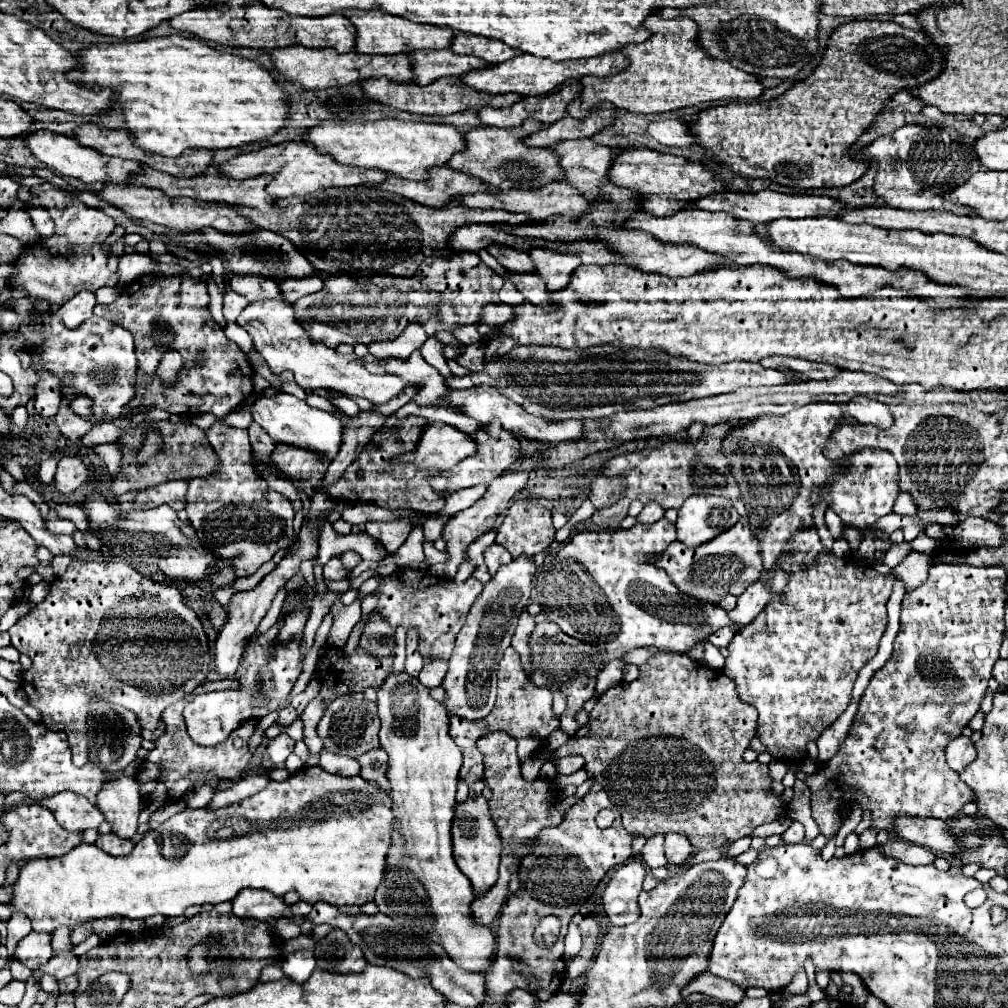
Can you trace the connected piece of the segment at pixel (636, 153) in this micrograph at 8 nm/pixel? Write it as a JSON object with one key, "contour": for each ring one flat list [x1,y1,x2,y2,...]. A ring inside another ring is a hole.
{"contour":[[615,148,619,156,615,156,615,164,611,164,611,172,607,174,607,182,617,184,619,188,629,188,643,196,643,208,655,216,669,216,687,206,687,202,697,200,701,196,721,192,723,182,713,180,711,172,703,166,689,162,679,156,661,154,649,148]]}

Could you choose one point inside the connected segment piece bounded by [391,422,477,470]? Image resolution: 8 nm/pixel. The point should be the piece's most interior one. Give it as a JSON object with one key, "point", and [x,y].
{"point":[441,446]}

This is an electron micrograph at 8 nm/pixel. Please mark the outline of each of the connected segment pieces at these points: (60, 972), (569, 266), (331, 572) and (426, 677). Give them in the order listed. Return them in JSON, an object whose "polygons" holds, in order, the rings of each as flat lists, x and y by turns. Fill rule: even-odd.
{"polygons":[[[67,952,65,956,55,956,51,958,47,964,43,964,43,970,45,974,51,974,55,976,57,980,61,978,67,978,71,974,77,974,77,966,79,966,79,958,73,954,73,952]],[[539,248,539,262,535,262,535,272,545,280,547,290,561,290,569,284,571,272,577,266,581,266,581,260,573,254,559,254]],[[331,558,325,566,323,566,323,578,325,580,345,580,347,578,347,570,343,568,339,558]],[[427,656,425,658,425,664,423,664,423,670,419,672,419,680,423,680,421,684,429,686,429,688,435,688,443,682,443,676,447,674,447,660,439,660,439,658,431,658]]]}

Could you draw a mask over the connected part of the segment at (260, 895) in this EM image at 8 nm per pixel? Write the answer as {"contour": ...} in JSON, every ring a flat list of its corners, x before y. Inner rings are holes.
{"contour":[[243,890,239,896,235,896,233,904,233,916,245,918,245,920,269,920,279,916,291,916,289,906,283,902,281,896,275,896,271,892,259,892,259,890]]}

